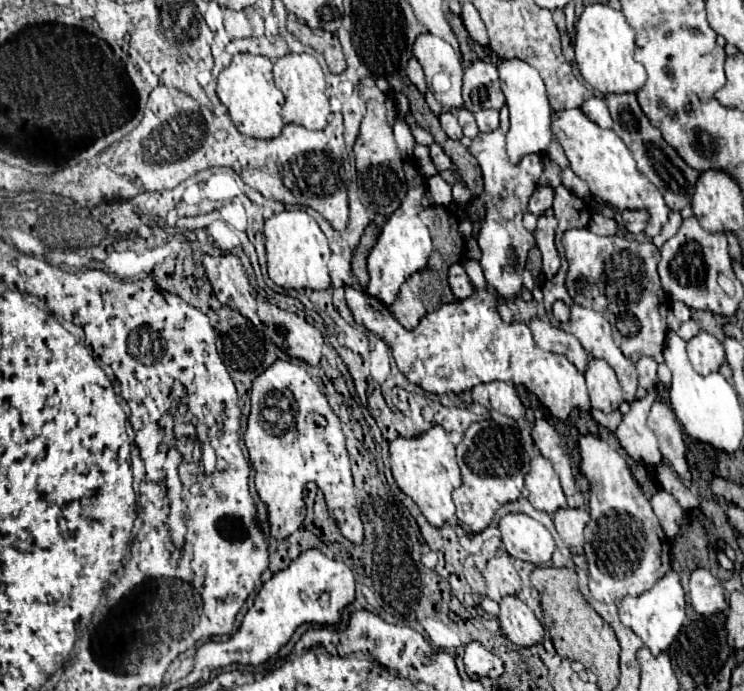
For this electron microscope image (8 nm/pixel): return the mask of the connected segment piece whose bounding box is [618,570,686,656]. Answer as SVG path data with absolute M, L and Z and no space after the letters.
M670 570L666 576L662 576L654 584L654 588L646 590L646 594L622 598L618 612L620 612L622 624L628 626L628 628L632 628L642 638L642 642L650 648L650 652L654 656L658 656L660 652L664 652L672 644L672 640L680 632L682 622L686 618L684 608L686 608L686 600L684 600L684 590L680 586L678 572Z

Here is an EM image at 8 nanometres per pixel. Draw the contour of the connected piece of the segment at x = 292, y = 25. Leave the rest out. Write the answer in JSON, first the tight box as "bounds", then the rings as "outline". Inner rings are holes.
{"bounds":[286,14,346,74],"outline":[[[288,14],[286,28],[296,40],[312,46],[318,54],[322,54],[330,72],[340,74],[346,70],[346,58],[344,58],[344,52],[342,52],[342,46],[340,46],[340,40],[336,34],[326,32],[326,30],[312,30],[312,28],[300,24],[294,14]]]}

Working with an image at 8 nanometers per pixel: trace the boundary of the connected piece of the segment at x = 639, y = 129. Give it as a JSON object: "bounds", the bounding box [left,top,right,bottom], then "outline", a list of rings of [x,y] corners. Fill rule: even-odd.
{"bounds":[604,94,700,210],"outline":[[[608,94],[604,100],[606,100],[610,116],[614,120],[612,130],[624,140],[624,144],[632,152],[632,156],[638,164],[638,170],[642,170],[642,174],[646,174],[646,178],[650,178],[650,182],[662,192],[664,202],[670,206],[670,210],[682,210],[684,206],[688,206],[692,202],[694,184],[696,184],[700,172],[690,168],[676,154],[676,150],[666,144],[660,130],[654,128],[650,124],[650,120],[646,118],[646,114],[642,112],[642,108],[636,100],[636,94]]]}

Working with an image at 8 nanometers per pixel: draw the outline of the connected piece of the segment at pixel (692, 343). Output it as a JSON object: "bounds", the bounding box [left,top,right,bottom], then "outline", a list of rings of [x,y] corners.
{"bounds":[686,330,724,376],"outline":[[[700,330],[692,340],[688,340],[686,352],[688,352],[688,358],[694,366],[694,370],[704,376],[710,372],[716,372],[720,368],[720,364],[724,362],[722,344],[718,342],[716,336],[708,334],[706,330]]]}

